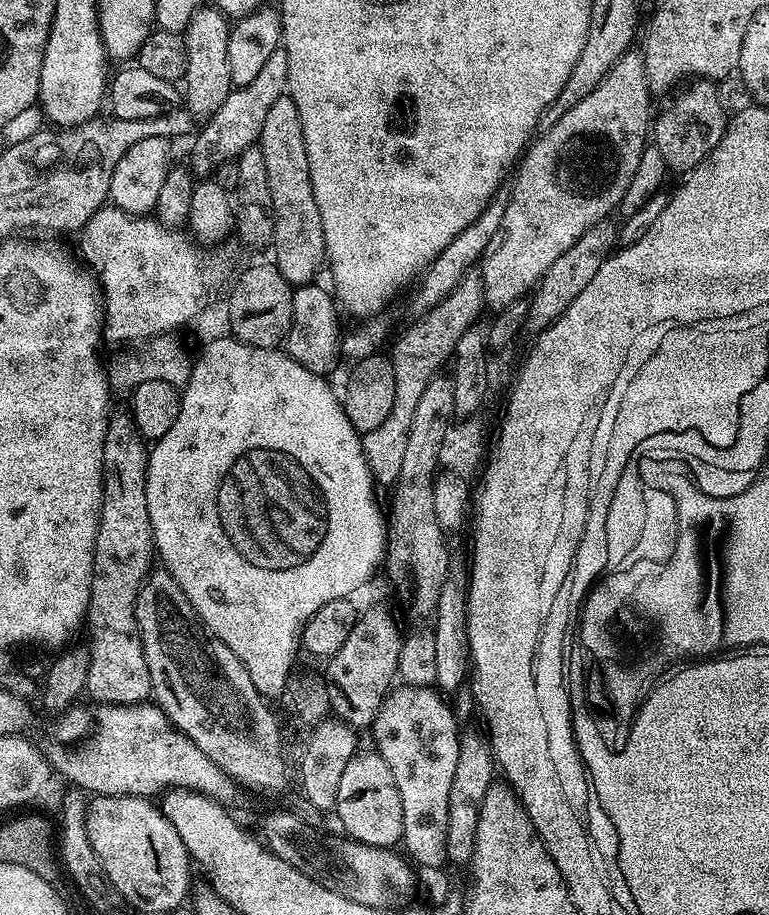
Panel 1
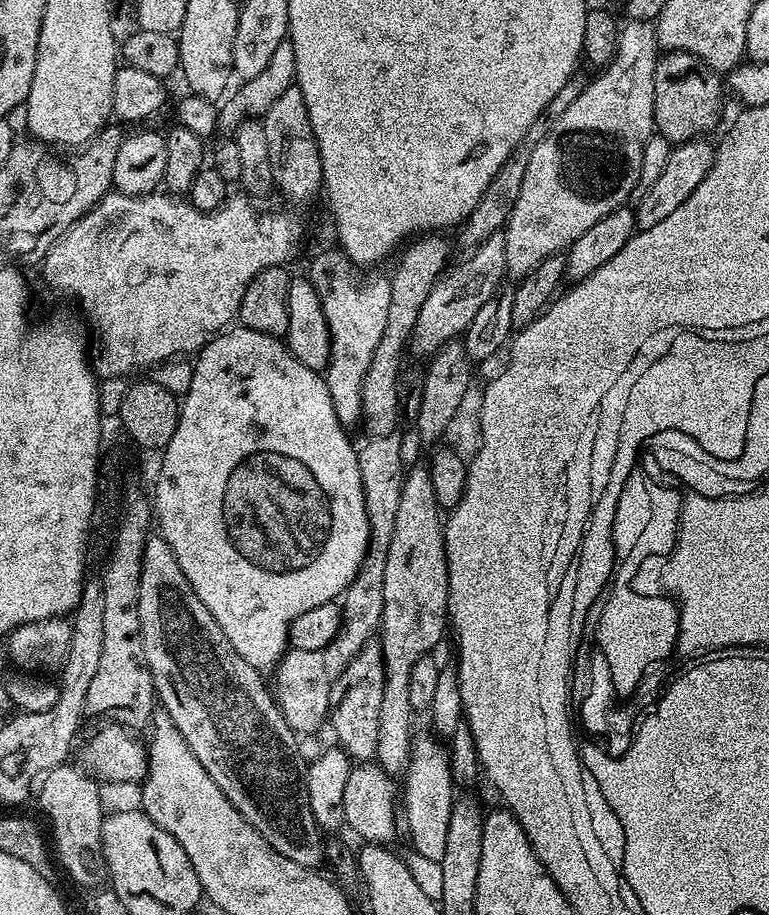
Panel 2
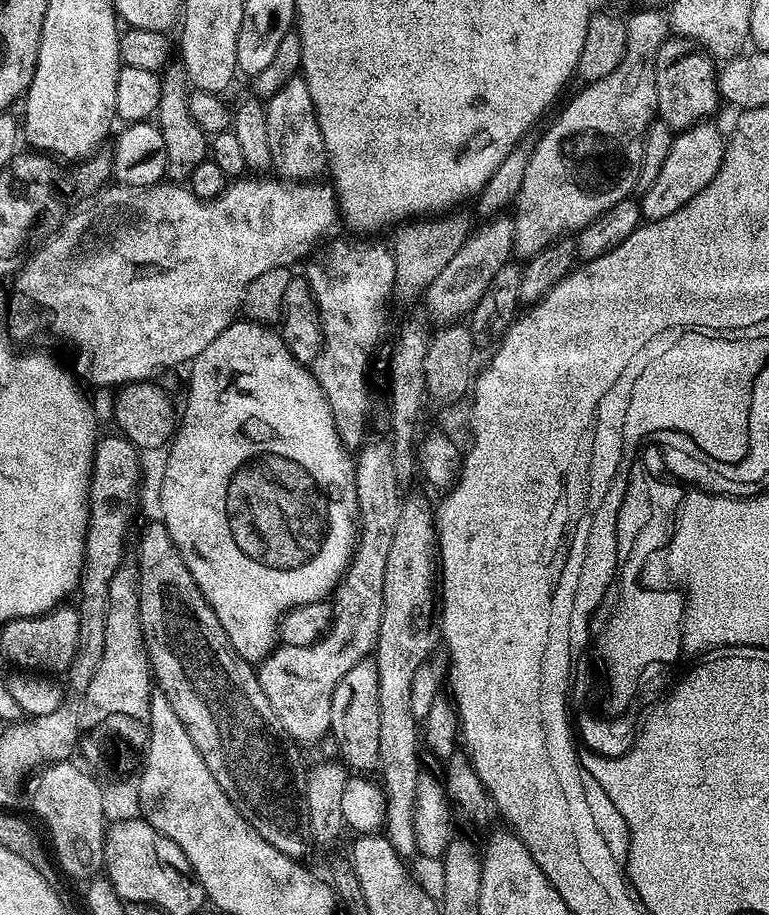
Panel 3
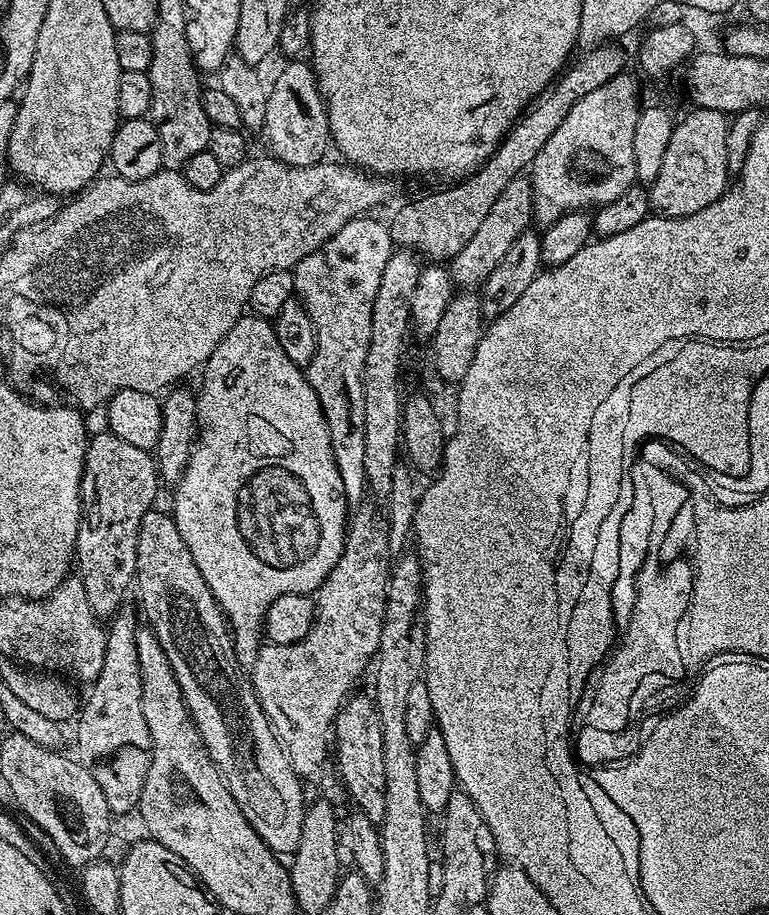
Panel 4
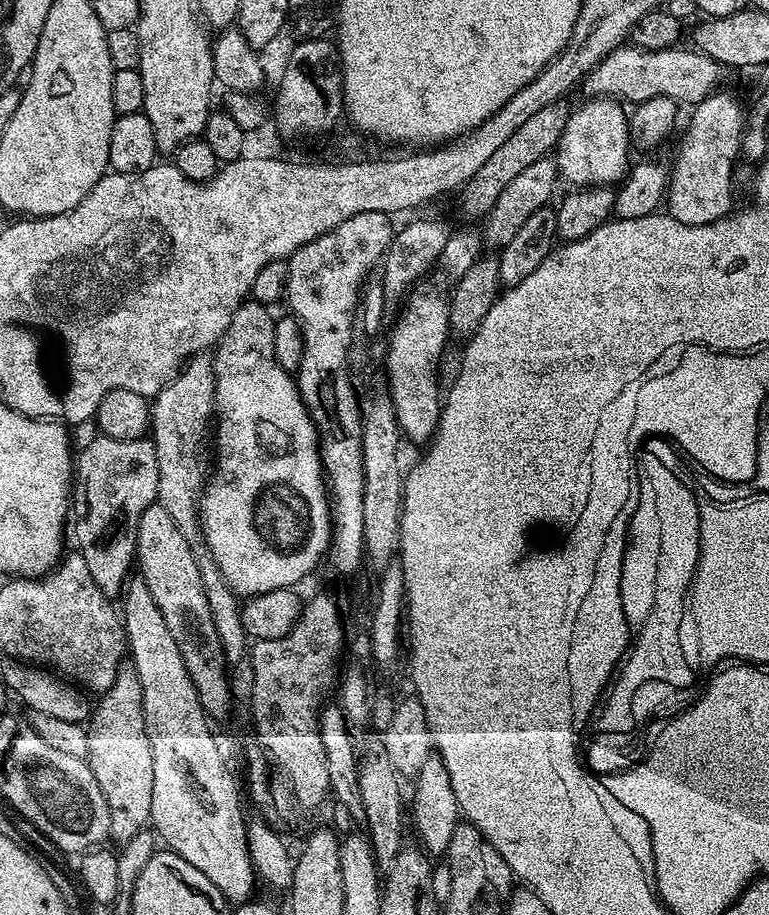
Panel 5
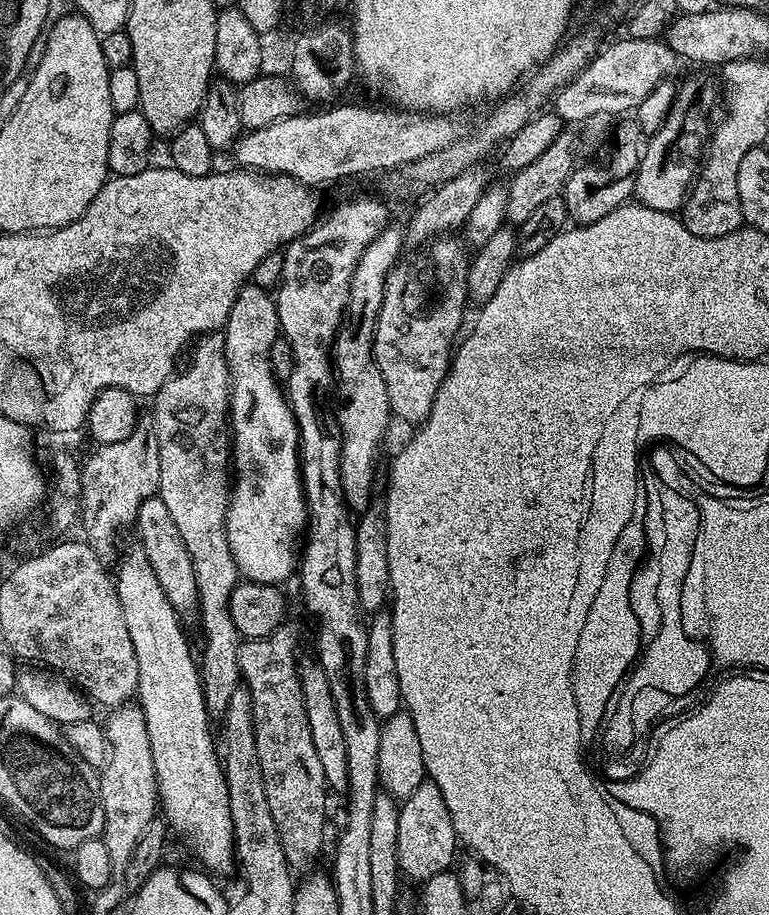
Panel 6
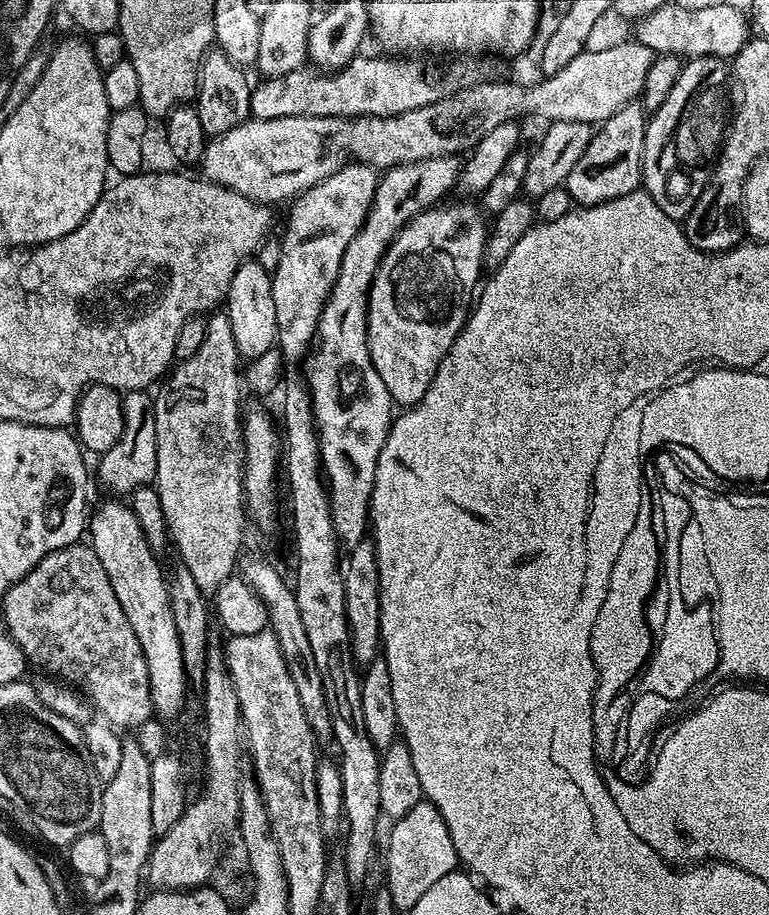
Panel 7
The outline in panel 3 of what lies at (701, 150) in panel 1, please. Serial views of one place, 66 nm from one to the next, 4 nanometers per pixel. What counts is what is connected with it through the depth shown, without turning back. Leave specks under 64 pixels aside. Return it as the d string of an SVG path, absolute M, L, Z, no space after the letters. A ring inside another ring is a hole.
M669 38L665 40L660 52L656 55L656 93L658 102L656 111L659 119L664 120L674 130L690 128L701 123L719 104L722 97L717 81L714 79L714 68L707 60L709 57L698 50L691 40Z

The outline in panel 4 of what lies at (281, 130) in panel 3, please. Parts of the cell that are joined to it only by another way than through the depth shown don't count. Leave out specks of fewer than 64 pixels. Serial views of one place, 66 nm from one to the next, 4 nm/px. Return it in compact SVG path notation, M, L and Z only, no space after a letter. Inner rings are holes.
M292 58L276 76L276 85L271 85L266 102L266 122L263 135L268 135L271 155L289 166L314 166L330 152L332 135L328 121L328 107L316 81L316 71L304 58Z

